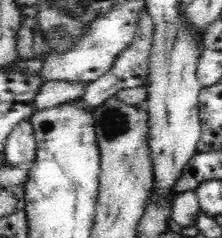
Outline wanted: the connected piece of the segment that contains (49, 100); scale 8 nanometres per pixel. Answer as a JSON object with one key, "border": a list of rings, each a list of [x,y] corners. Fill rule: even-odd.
{"border":[[[46,81],[35,95],[33,111],[42,111],[74,101],[82,95],[87,85],[88,81]]]}

